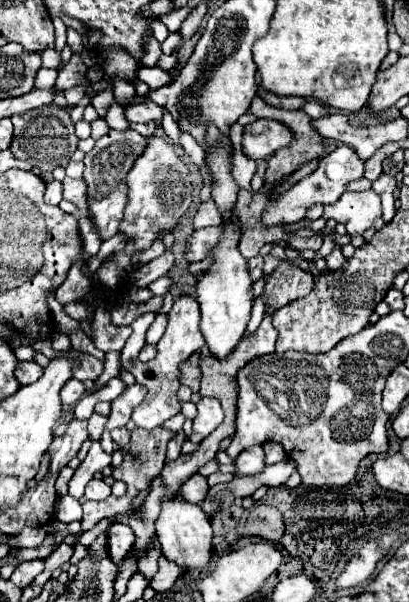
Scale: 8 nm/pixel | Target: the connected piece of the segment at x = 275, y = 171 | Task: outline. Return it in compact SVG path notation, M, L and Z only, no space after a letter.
M255 97L249 105L249 113L253 113L255 117L259 119L273 119L273 121L279 121L283 123L285 127L291 129L293 133L293 141L285 147L285 149L279 149L275 151L275 155L269 159L269 167L267 167L267 173L265 173L265 183L275 183L275 181L281 181L285 177L289 177L295 169L299 169L303 163L311 161L311 159L317 159L321 155L325 155L327 147L323 145L323 137L313 129L311 125L311 117L303 111L285 111L285 109L277 109L277 107L271 107L267 105L261 97Z

